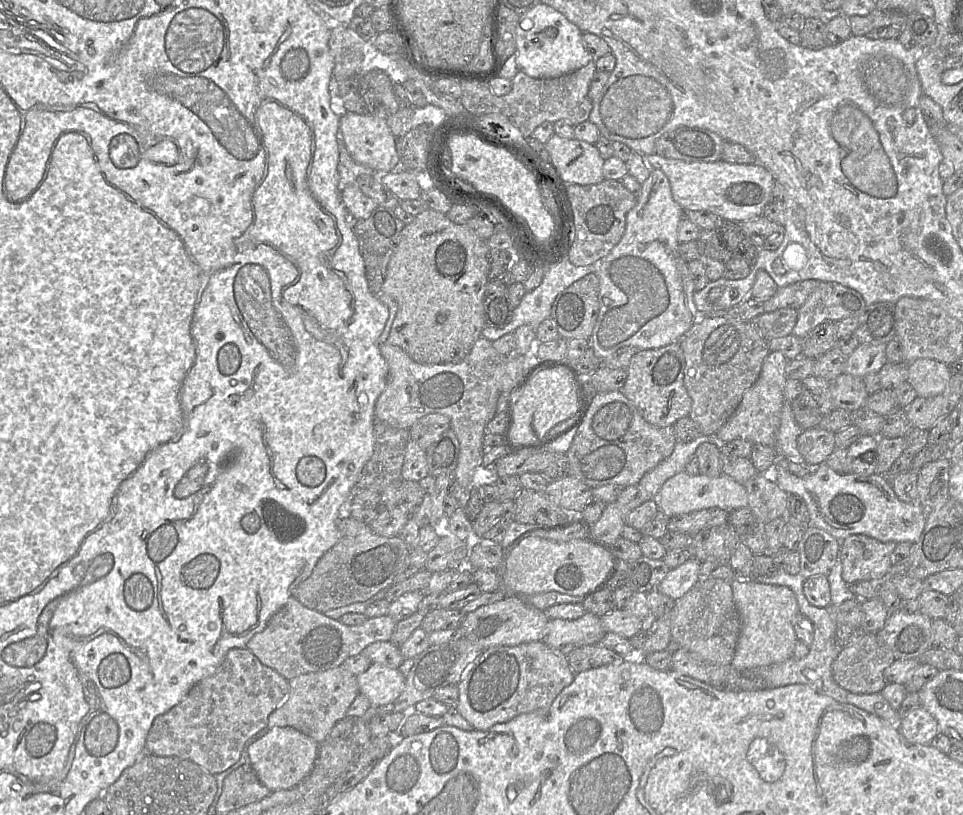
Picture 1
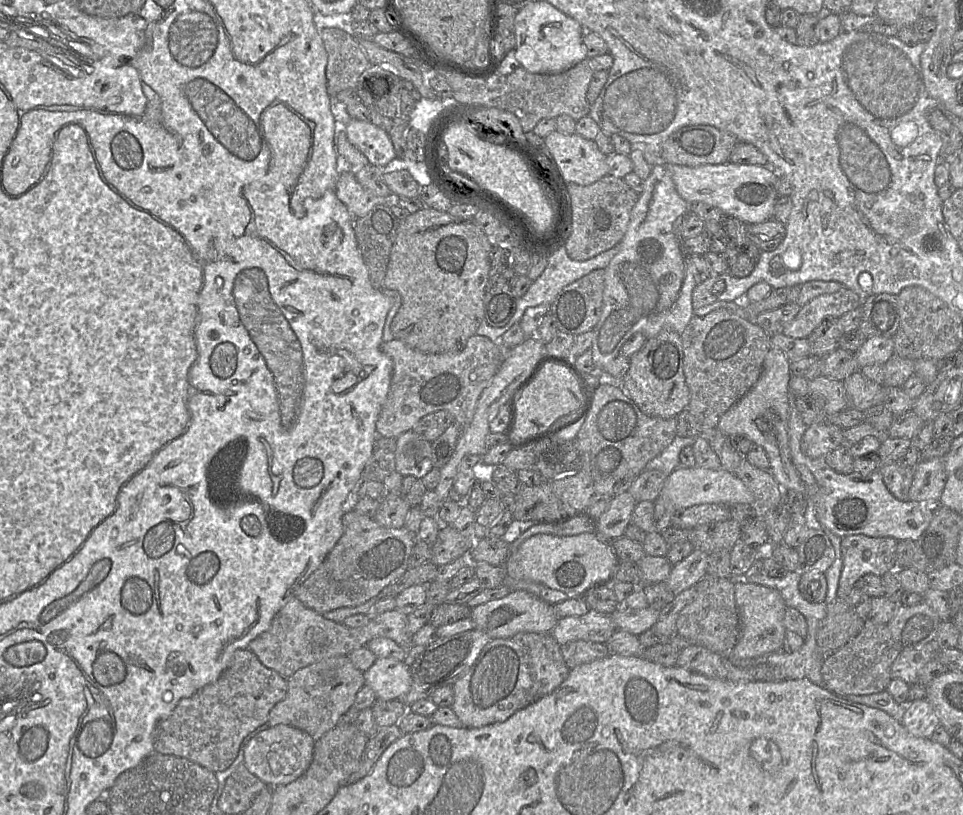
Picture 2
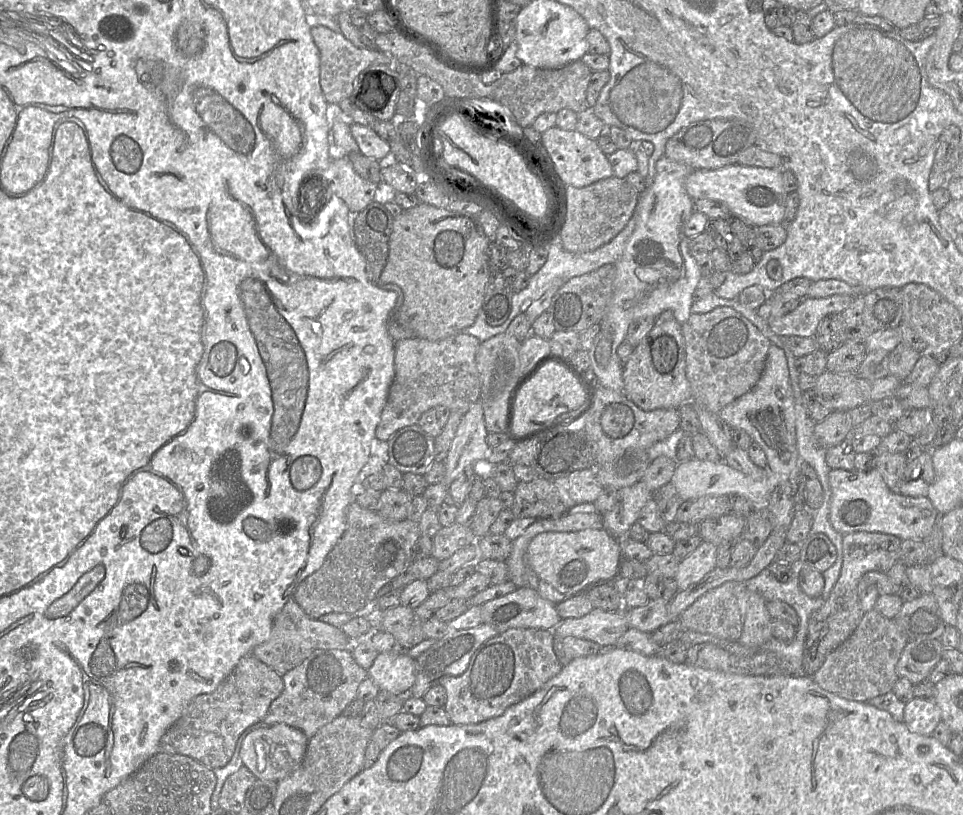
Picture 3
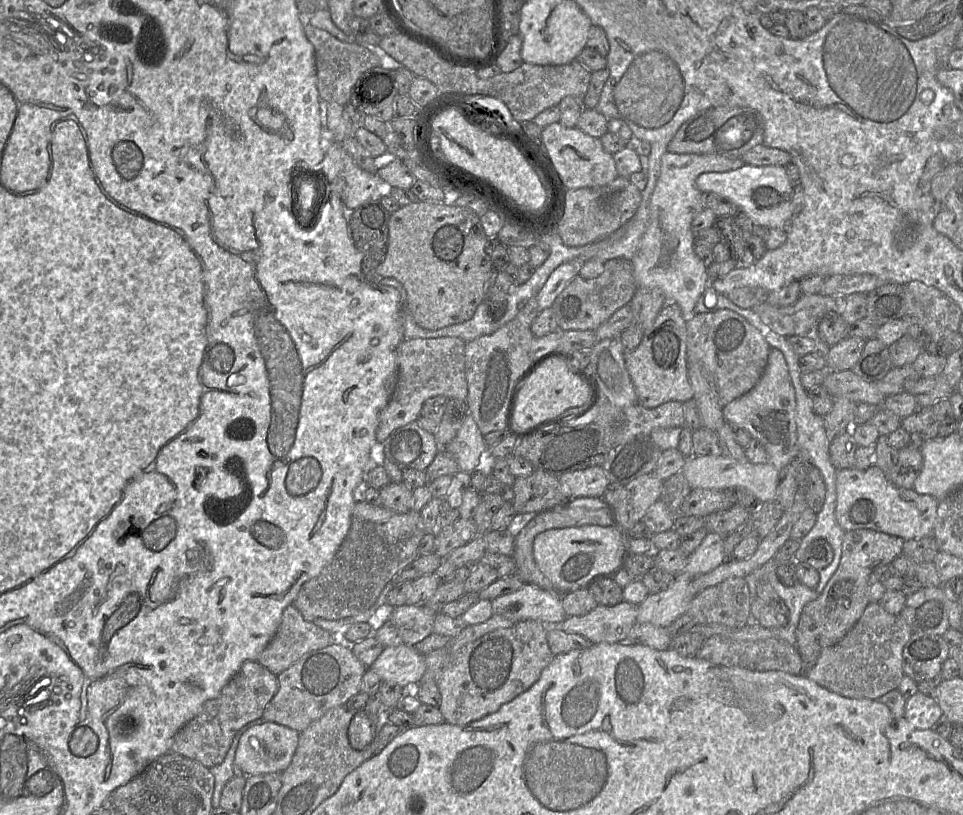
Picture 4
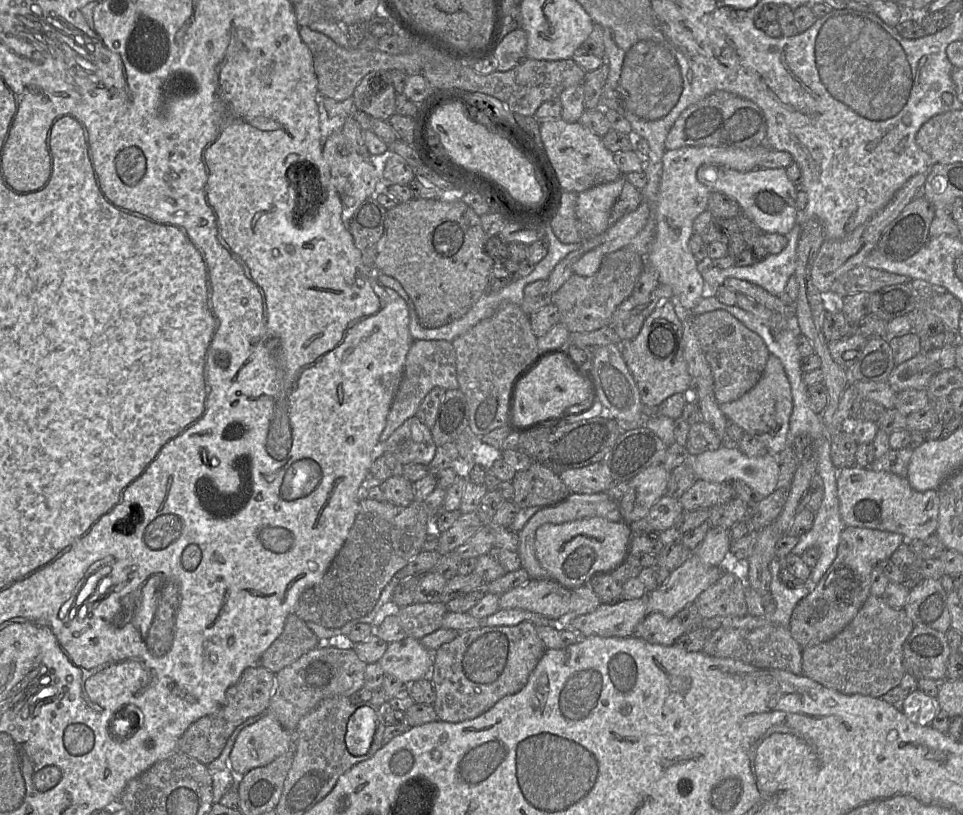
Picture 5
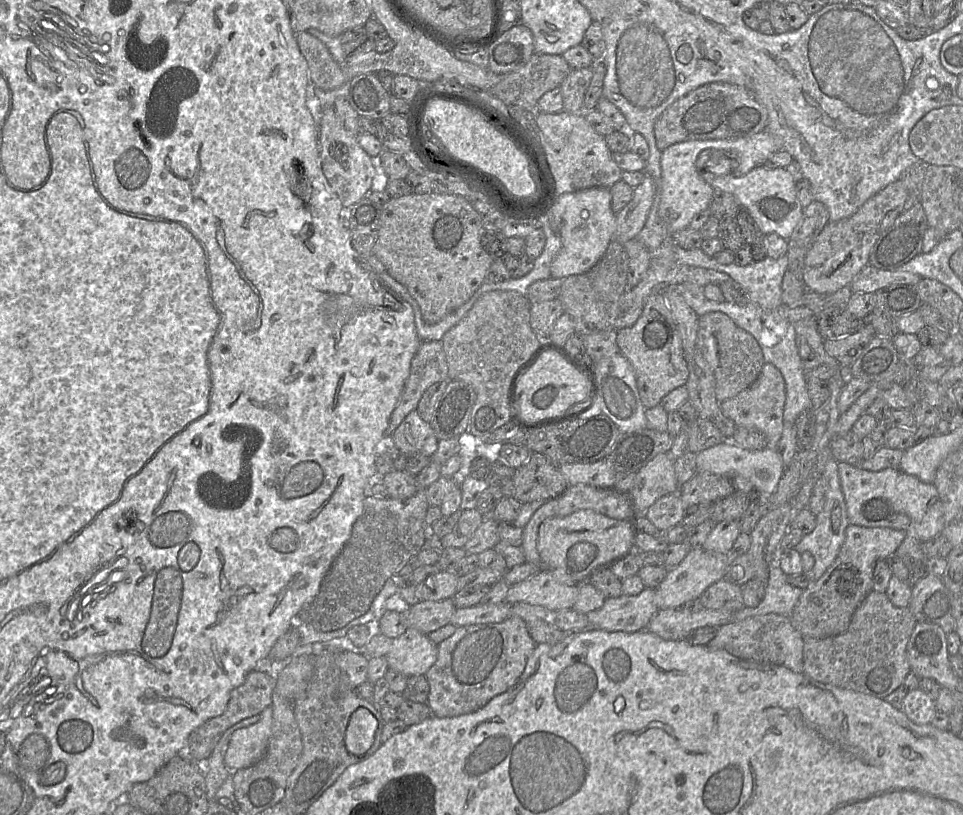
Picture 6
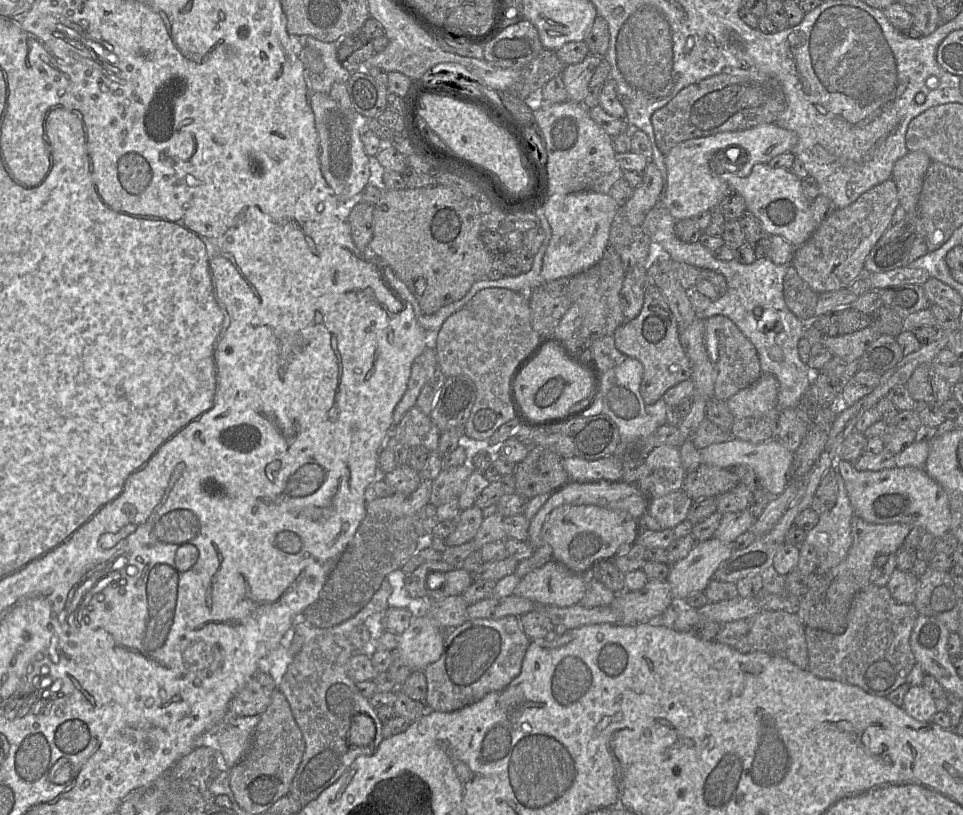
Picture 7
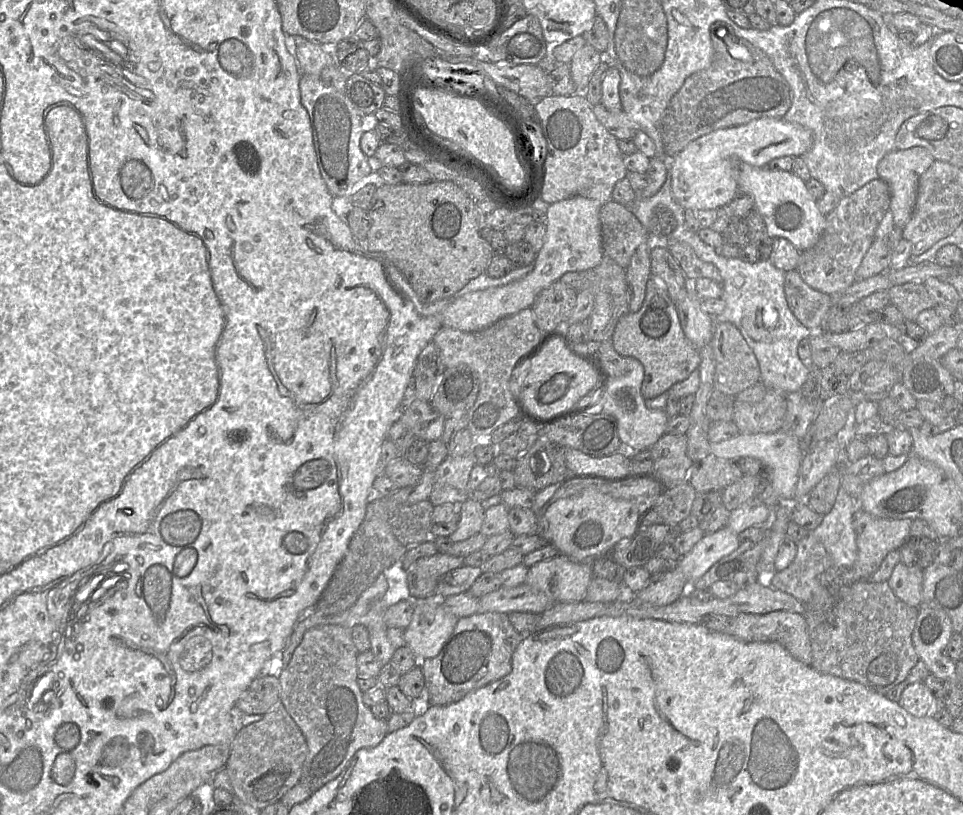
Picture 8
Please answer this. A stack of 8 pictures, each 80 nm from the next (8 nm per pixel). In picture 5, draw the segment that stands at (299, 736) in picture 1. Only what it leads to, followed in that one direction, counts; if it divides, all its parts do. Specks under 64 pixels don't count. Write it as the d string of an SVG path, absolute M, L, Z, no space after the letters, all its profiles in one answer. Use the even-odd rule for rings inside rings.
M263 713L259 716L261 718L258 721L240 731L231 750L230 769L237 774L244 775L253 768L270 764L292 746L293 732L282 727L278 720L269 713Z

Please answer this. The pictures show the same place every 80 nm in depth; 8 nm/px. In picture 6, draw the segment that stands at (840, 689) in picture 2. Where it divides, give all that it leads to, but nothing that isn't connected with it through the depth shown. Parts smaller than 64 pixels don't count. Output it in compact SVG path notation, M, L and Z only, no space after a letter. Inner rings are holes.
M872 590L844 633L824 639L803 637L803 673L821 683L884 699L911 671L906 649L917 622L909 607L896 607L885 592Z

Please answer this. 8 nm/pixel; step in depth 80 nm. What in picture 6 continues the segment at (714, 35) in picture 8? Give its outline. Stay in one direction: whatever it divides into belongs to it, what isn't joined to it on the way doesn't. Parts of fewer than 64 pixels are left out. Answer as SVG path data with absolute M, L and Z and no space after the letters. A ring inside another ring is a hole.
M723 82L702 85L671 104L657 119L654 134L657 148L663 152L669 146L691 140L738 139L766 130L768 111L748 89Z

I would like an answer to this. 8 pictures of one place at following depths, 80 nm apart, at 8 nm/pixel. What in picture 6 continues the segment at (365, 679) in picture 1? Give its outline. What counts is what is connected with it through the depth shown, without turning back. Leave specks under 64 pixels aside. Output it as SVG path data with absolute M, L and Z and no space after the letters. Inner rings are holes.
M408 628L401 636L393 639L390 651L385 656L389 668L410 677L425 675L438 656L438 645L426 634Z

